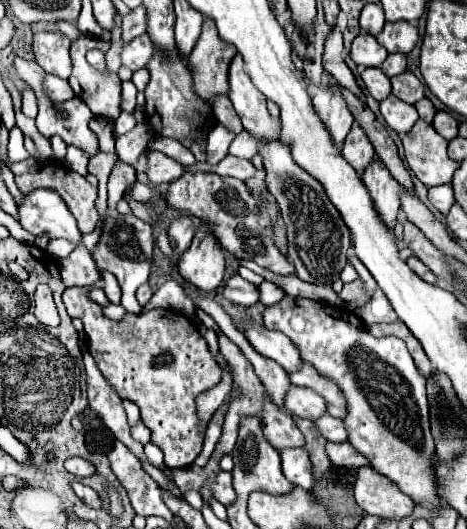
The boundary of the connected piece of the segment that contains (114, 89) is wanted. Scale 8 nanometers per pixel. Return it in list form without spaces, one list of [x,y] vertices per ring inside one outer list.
[[[79,35],[79,38],[71,44],[70,56],[73,59],[73,73],[69,77],[69,85],[73,87],[73,91],[85,101],[85,105],[91,109],[91,113],[95,117],[109,117],[109,119],[117,119],[121,109],[119,109],[119,103],[121,103],[121,79],[117,73],[105,69],[105,71],[97,71],[93,69],[87,59],[85,59],[85,53],[89,49],[101,49],[103,53],[111,47],[111,41],[103,41],[101,37],[93,37],[93,35]]]

